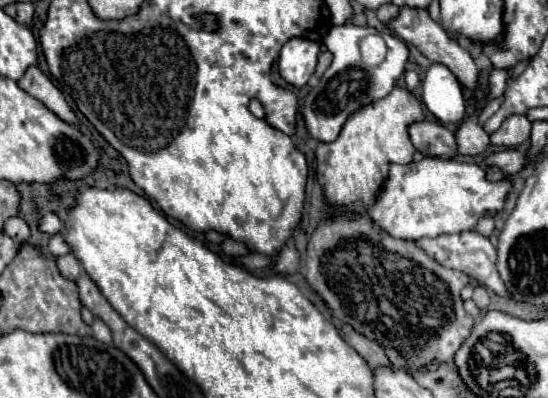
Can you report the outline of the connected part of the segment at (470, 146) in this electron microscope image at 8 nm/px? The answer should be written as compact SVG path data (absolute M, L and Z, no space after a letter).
M479 110L465 118L457 130L457 150L459 154L465 156L475 156L475 154L483 154L489 148L489 134L477 124L477 114Z

